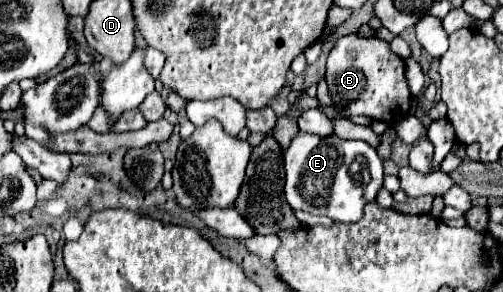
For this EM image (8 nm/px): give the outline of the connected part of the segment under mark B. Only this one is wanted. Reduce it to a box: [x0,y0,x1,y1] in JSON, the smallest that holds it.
[326,35,412,127]

